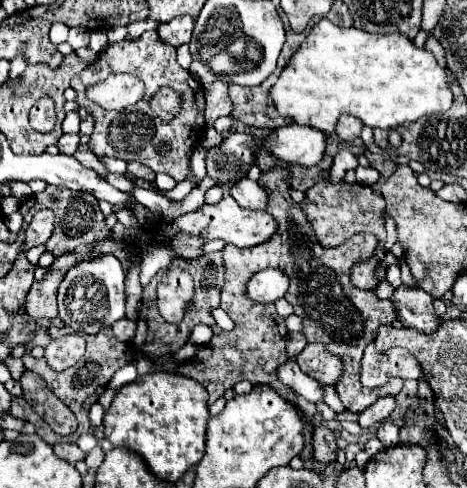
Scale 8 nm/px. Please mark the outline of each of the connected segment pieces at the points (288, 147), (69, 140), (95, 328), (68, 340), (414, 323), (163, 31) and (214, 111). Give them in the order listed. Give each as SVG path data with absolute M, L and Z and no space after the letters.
M292 123L276 129L266 139L266 145L282 161L318 165L326 153L326 135L314 127Z
M64 133L62 137L60 137L60 141L58 141L58 149L60 149L60 153L64 153L64 155L74 155L74 151L76 151L76 147L80 145L80 133Z
M112 255L70 269L58 289L58 317L76 333L98 333L102 327L110 327L124 317L124 277L122 263Z
M70 335L70 337L62 337L62 341L52 341L52 343L44 343L46 349L46 361L48 365L60 373L70 369L72 365L76 365L76 361L84 355L84 339L78 335Z
M402 285L394 291L392 303L402 327L412 327L422 333L434 333L440 327L440 317L434 313L434 299L426 291L406 289Z
M184 15L184 17L176 17L172 19L170 23L160 23L158 27L158 33L160 33L160 39L178 47L178 45L184 45L184 43L190 43L190 37L192 37L192 29L194 29L194 17L190 15Z
M216 81L203 86L205 96L205 122L206 126L212 126L218 117L230 115L232 101L228 97L228 83Z

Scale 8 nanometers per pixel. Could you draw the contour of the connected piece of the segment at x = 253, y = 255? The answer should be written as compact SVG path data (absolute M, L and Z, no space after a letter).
M276 234L272 241L266 241L252 248L236 247L227 244L222 250L226 279L222 287L220 304L222 309L230 315L234 321L234 329L230 333L214 335L210 343L198 345L198 355L190 361L186 361L176 373L182 373L194 381L198 381L208 391L208 403L214 403L224 395L226 389L234 387L236 381L248 379L252 385L268 383L272 385L282 397L294 403L296 395L276 377L276 367L282 365L282 361L288 361L286 357L286 339L288 329L282 317L278 317L274 305L262 305L254 303L246 297L246 283L250 277L262 269L278 267L280 263L282 240Z

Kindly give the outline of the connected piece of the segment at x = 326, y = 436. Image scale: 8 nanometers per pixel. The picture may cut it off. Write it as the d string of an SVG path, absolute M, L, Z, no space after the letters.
M316 427L314 431L314 459L320 463L336 463L338 447L332 431L328 427Z

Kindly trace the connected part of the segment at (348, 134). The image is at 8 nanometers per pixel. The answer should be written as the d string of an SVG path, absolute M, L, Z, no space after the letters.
M342 115L336 123L336 135L342 139L342 141L354 141L360 137L360 131L362 131L364 123L352 115Z

